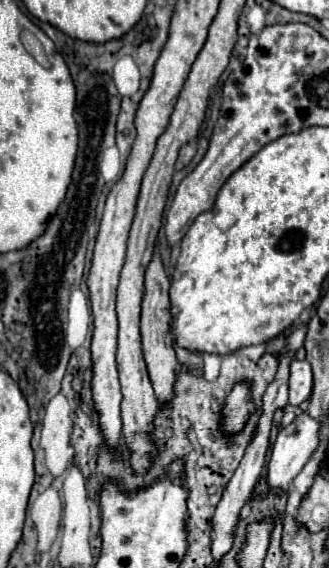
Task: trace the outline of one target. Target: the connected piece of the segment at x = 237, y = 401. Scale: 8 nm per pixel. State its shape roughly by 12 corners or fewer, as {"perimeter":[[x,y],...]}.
{"perimeter":[[237,383],[223,405],[221,431],[245,427],[255,405],[245,383]]}

